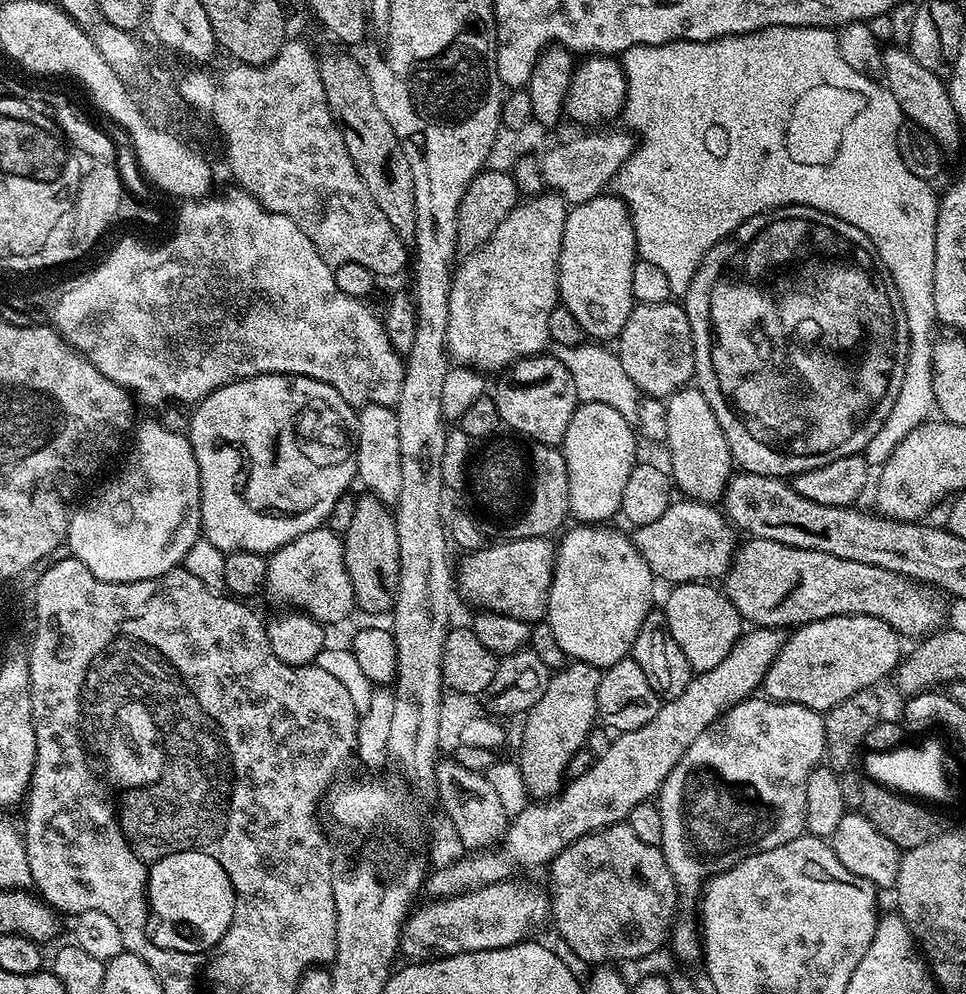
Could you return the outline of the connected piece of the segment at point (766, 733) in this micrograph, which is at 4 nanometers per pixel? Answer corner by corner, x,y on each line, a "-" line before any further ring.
749,698
742,701
741,704
735,704
716,723
711,724
705,732
698,734
698,738
694,738
694,746
690,746
690,750
686,750
686,754
682,754
682,758
676,763
674,770
670,770
666,782
660,787
658,803
662,814
662,838
658,847
666,858
666,866
670,868
670,874
676,883
676,891
683,899
685,896
686,899
695,901
701,895
704,885
713,876
733,868
738,862
745,860
747,856
777,848
794,838
805,835
806,782
810,778
812,769
817,767
826,756
823,715
810,710
806,706
784,704
780,700
769,700
767,698
756,699

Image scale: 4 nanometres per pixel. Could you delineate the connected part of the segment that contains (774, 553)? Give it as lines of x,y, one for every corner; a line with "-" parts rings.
748,538
737,547
736,554
732,558
732,565
722,577
722,591
730,598
730,602
734,602
734,606
738,610
741,621
747,622
752,626
762,628
778,628
783,629
784,624
792,624
791,626
799,626
809,624
815,620
825,620
831,616
873,616
882,622
886,622
895,632
900,633
901,637
916,636
915,638
923,638
943,627
946,624
946,602
945,597
941,595
935,587
921,583
919,580
912,580
908,576
903,576
897,572
890,570
882,570
882,566
870,566
866,562
850,562
846,558
838,558
834,554
826,554
822,550
802,550
801,548
791,548
782,542
770,542
769,540
757,540

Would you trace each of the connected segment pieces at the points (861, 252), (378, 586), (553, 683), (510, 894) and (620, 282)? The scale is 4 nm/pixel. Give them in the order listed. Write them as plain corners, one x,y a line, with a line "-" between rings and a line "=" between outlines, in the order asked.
801,204
782,206
775,208
773,212
764,212
761,216
750,218
709,252
694,274
682,303
690,318
692,331
696,367
694,384
706,398
706,402
710,402
710,410
714,410
714,418
718,418
718,426
722,426
722,434
730,446
730,454
737,469
763,476
791,478
799,472
821,468
826,462
834,462
843,456
855,456
867,449
870,438
878,434
878,430
892,413
898,390
902,390
902,374
909,357
908,327
900,295
888,269
876,255
876,247
872,245
870,238
862,234
858,226
850,226
850,222
834,218
834,214
826,214
822,210
=
371,494
361,495
354,506
354,519
342,534
344,565
354,590
356,608
364,612
391,613
398,594
398,530
389,505
=
581,660
565,663
549,675
542,698
538,698
523,717
524,733
520,736
518,765
525,793
533,801
550,800
562,791
571,759
585,747
587,736
598,720
596,691
600,674
601,669
=
515,879
500,880
496,884
485,884
481,888
474,889
471,892
464,892
460,896
446,897
444,899
433,899
425,908
417,907
415,911
409,915
404,921
404,928
400,931
400,950
399,955
408,962
423,962
425,960
438,960
441,956
457,956
458,954
466,954
467,952
477,952
478,950
498,950
505,948
511,944
519,944
527,941
528,936
535,928
540,928
544,923
550,920
550,896
543,887
540,888
536,884
515,884
=
597,194
569,211
560,247
560,300
563,307
568,308
574,318
578,318
585,337
596,342
615,341
626,326
626,318
630,318
634,307
630,278
634,275
638,259
632,215
619,196
603,195
606,194

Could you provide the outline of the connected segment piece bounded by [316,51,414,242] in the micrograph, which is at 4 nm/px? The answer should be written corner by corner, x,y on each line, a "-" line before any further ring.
322,51
316,65
322,78
322,90
326,90
330,114
340,127
342,142
350,154
350,162
354,162
354,170
358,170
358,178
362,178
362,186
366,186
366,194
370,194
374,206
390,218
390,226
394,226
397,234
405,242
411,242
414,238
413,175
400,139
390,130
386,114
378,110
378,102
374,102
374,90
370,90
365,65
344,52

